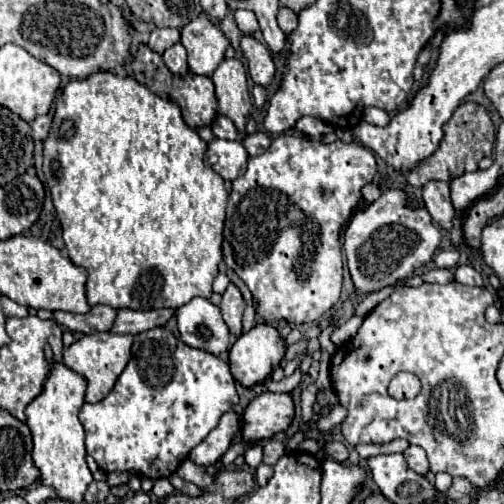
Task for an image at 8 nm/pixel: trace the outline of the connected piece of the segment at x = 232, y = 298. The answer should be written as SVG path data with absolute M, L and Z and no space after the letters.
M228 286L228 290L222 294L222 304L220 304L222 316L226 326L230 328L230 334L240 336L242 334L242 312L244 312L244 300L242 294L238 292L236 286Z

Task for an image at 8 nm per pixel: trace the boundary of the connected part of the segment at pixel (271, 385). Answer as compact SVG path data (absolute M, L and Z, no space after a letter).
M300 368L296 369L293 375L285 377L279 382L274 382L271 379L267 379L264 384L269 392L273 393L290 393L300 383L303 373Z

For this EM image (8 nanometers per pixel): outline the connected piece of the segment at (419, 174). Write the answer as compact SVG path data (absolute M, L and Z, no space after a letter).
M464 102L464 104L460 104L456 108L456 112L450 118L450 122L446 122L444 138L440 142L440 148L426 162L422 162L416 170L406 172L404 176L406 176L408 184L422 188L430 180L450 182L452 178L456 178L460 174L476 172L478 170L478 162L484 156L492 156L494 140L496 140L496 128L494 128L494 122L492 122L490 114L484 110L484 106L480 106L476 102Z

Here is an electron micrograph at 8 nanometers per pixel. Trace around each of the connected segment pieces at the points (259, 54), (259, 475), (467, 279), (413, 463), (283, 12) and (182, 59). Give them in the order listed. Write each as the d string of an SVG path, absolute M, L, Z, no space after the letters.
M244 36L242 50L248 60L248 72L250 72L250 78L254 80L254 84L268 88L274 80L274 74L276 74L276 66L272 62L268 48L262 42L258 42L256 38Z
M260 464L255 472L255 479L260 486L265 486L268 480L273 476L274 469L266 464Z
M458 266L456 268L456 280L460 284L466 284L466 286L480 286L484 288L484 280L480 276L480 272L476 272L472 266Z
M408 446L408 450L404 452L404 458L414 472L418 472L418 474L428 472L428 458L426 458L426 452L420 446Z
M280 8L278 10L278 26L284 30L284 32L292 32L296 30L296 12L292 12L290 8Z
M174 44L172 48L168 48L162 54L162 58L164 58L164 62L172 74L180 74L180 76L188 74L188 70L190 70L188 68L188 56L186 56L186 50L182 44Z

